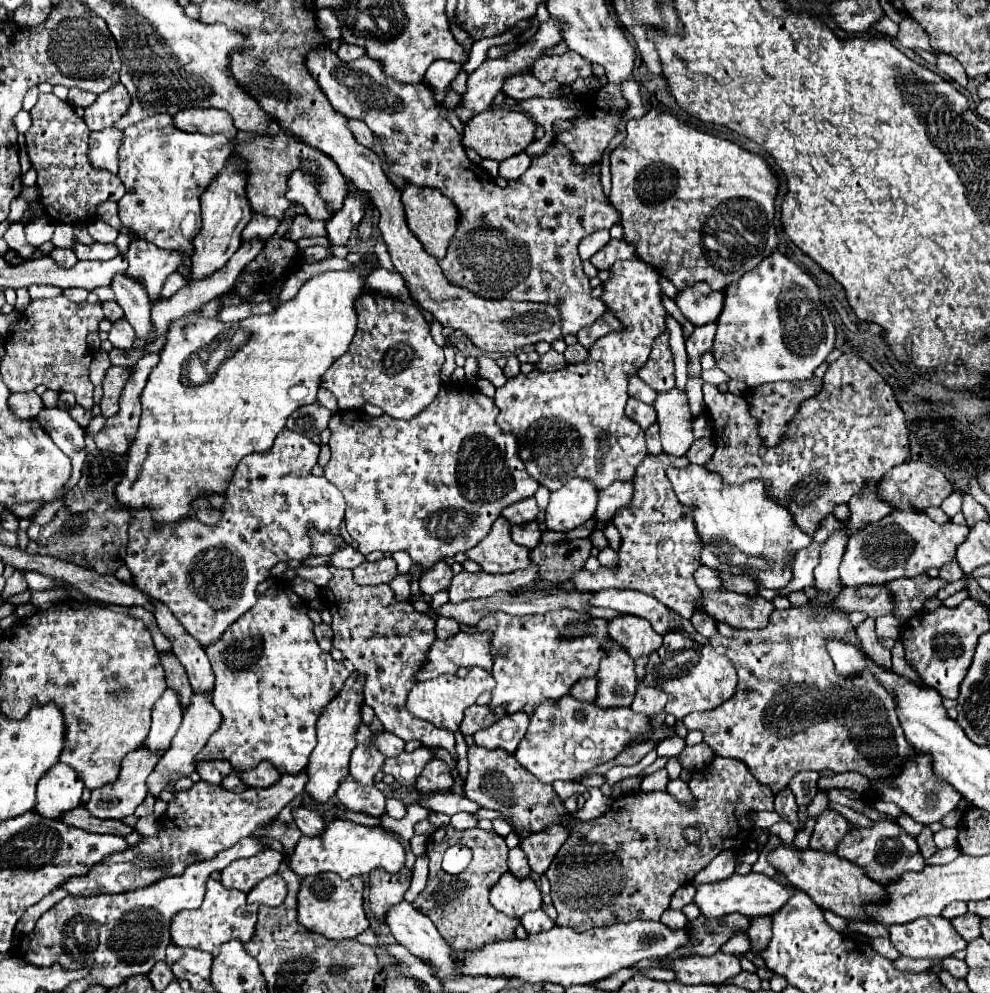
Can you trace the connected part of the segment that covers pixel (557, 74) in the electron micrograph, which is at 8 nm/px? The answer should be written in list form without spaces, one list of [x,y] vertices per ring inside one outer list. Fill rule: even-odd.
[[[567,51],[565,55],[549,55],[535,63],[533,75],[539,81],[555,79],[563,85],[571,85],[577,77],[591,77],[591,63],[585,57],[579,57],[575,51]]]

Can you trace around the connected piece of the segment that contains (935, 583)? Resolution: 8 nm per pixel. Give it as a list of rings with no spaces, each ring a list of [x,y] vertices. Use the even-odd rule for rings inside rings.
[[[919,575],[911,579],[901,577],[891,581],[889,589],[893,591],[893,597],[897,601],[895,617],[907,621],[911,615],[919,613],[923,609],[923,603],[943,587],[945,583],[939,577],[929,577],[929,575]]]

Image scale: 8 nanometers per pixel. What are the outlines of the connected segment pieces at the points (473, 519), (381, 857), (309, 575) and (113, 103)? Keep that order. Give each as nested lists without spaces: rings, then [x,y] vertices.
[[[445,383],[445,385],[441,385],[435,401],[411,421],[393,419],[389,415],[371,417],[365,411],[337,411],[329,421],[329,429],[331,429],[331,441],[329,441],[331,459],[329,459],[327,467],[325,467],[325,477],[331,479],[333,485],[339,487],[339,491],[343,493],[343,497],[347,501],[345,525],[347,525],[347,531],[349,531],[351,539],[355,541],[359,553],[367,555],[371,551],[383,551],[383,553],[407,551],[411,555],[413,565],[419,565],[421,573],[425,573],[435,563],[439,563],[439,561],[443,561],[447,557],[455,557],[459,551],[467,551],[473,545],[477,545],[479,541],[483,541],[483,537],[487,537],[487,533],[491,531],[493,521],[501,515],[501,511],[507,505],[517,503],[517,501],[527,499],[527,497],[533,497],[537,487],[539,487],[539,483],[535,479],[531,479],[527,475],[527,471],[523,469],[523,461],[519,459],[519,443],[515,441],[515,435],[503,433],[499,429],[499,425],[495,423],[497,415],[499,415],[499,409],[495,407],[493,399],[483,395],[481,391],[477,391],[471,383]]]
[[[331,821],[325,825],[325,831],[319,837],[301,837],[287,859],[287,865],[299,877],[331,871],[343,879],[349,879],[353,875],[369,875],[377,867],[397,873],[405,865],[405,851],[381,827],[365,827],[353,821]]]
[[[291,561],[289,563],[291,569],[295,569],[295,573],[307,581],[313,581],[317,587],[325,587],[329,583],[329,579],[333,577],[329,567],[303,567],[299,561]]]
[[[119,83],[119,85],[111,87],[109,91],[101,93],[97,97],[97,101],[85,109],[83,119],[91,131],[101,131],[105,127],[115,125],[115,121],[119,121],[125,115],[129,103],[131,103],[129,93]]]

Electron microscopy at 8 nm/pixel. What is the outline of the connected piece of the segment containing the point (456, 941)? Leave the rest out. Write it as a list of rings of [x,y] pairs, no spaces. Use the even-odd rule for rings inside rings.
[[[451,825],[439,827],[427,841],[427,857],[429,857],[429,879],[427,887],[417,895],[413,901],[415,909],[419,909],[423,915],[427,915],[433,925],[439,929],[441,937],[447,941],[447,945],[453,951],[463,949],[477,949],[491,941],[511,939],[515,937],[513,929],[519,925],[519,921],[505,917],[493,905],[489,903],[489,891],[499,881],[503,873],[507,873],[507,845],[505,839],[483,829],[467,829],[459,831]],[[451,845],[467,845],[473,851],[473,861],[469,867],[459,875],[449,875],[441,869],[441,859],[447,847]]]

